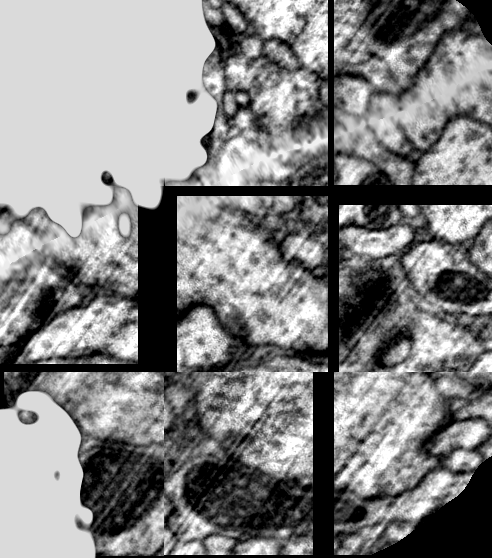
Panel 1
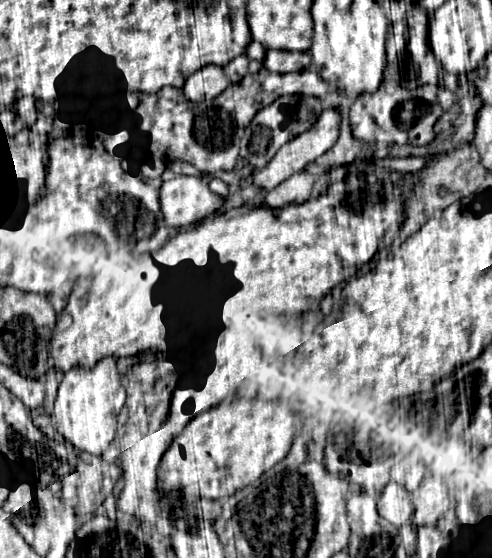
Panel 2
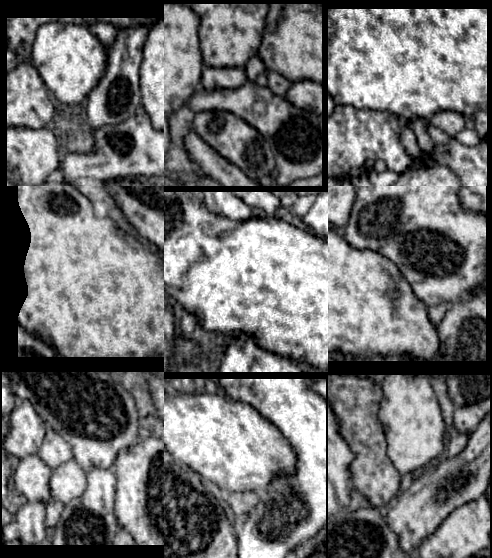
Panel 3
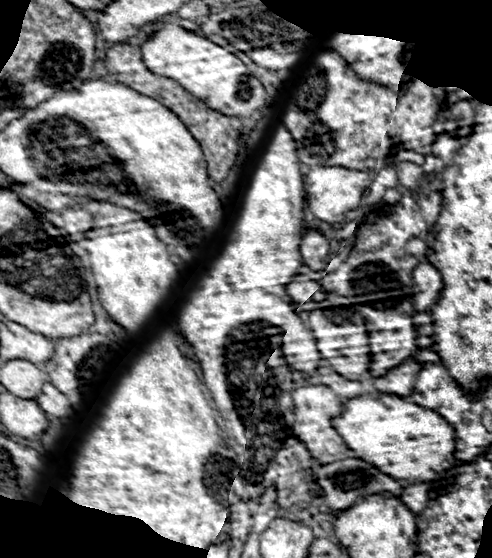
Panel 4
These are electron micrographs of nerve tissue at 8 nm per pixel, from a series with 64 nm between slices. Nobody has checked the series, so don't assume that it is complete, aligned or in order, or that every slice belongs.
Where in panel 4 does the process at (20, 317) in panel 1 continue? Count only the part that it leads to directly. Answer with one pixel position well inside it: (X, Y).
(219, 134)

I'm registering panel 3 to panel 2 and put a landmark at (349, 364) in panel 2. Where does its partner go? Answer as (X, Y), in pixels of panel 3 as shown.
(148, 331)

